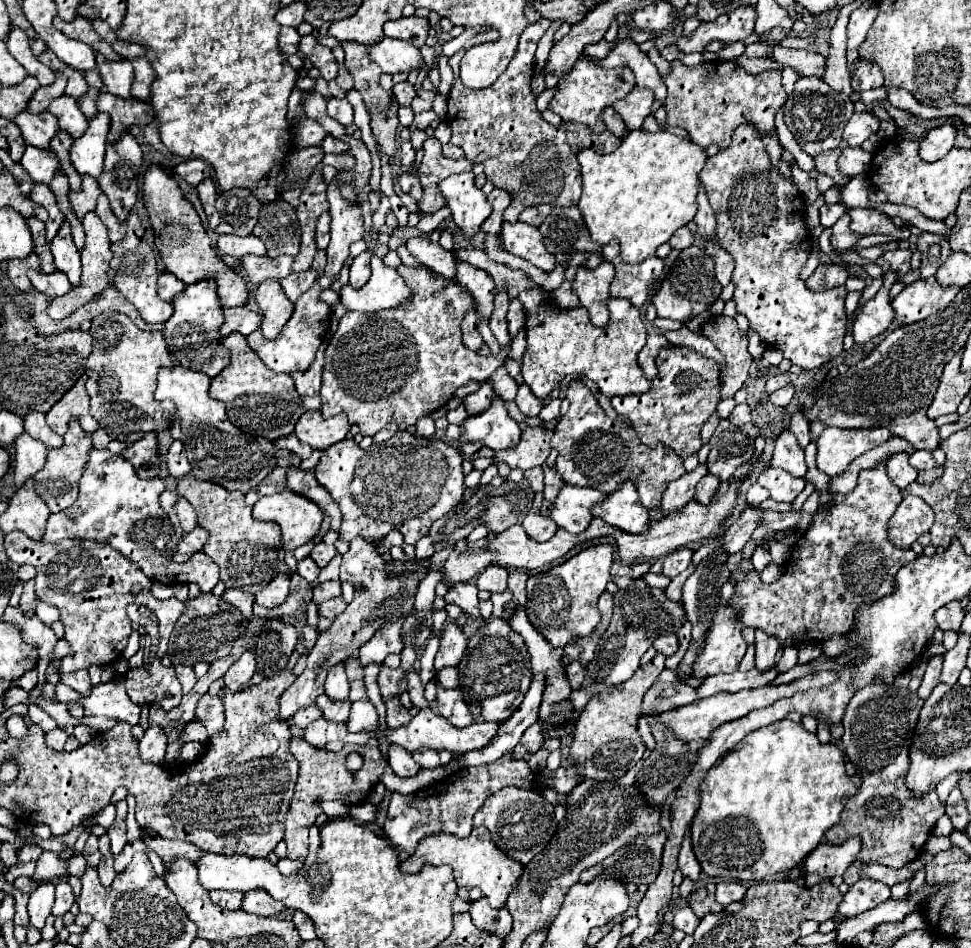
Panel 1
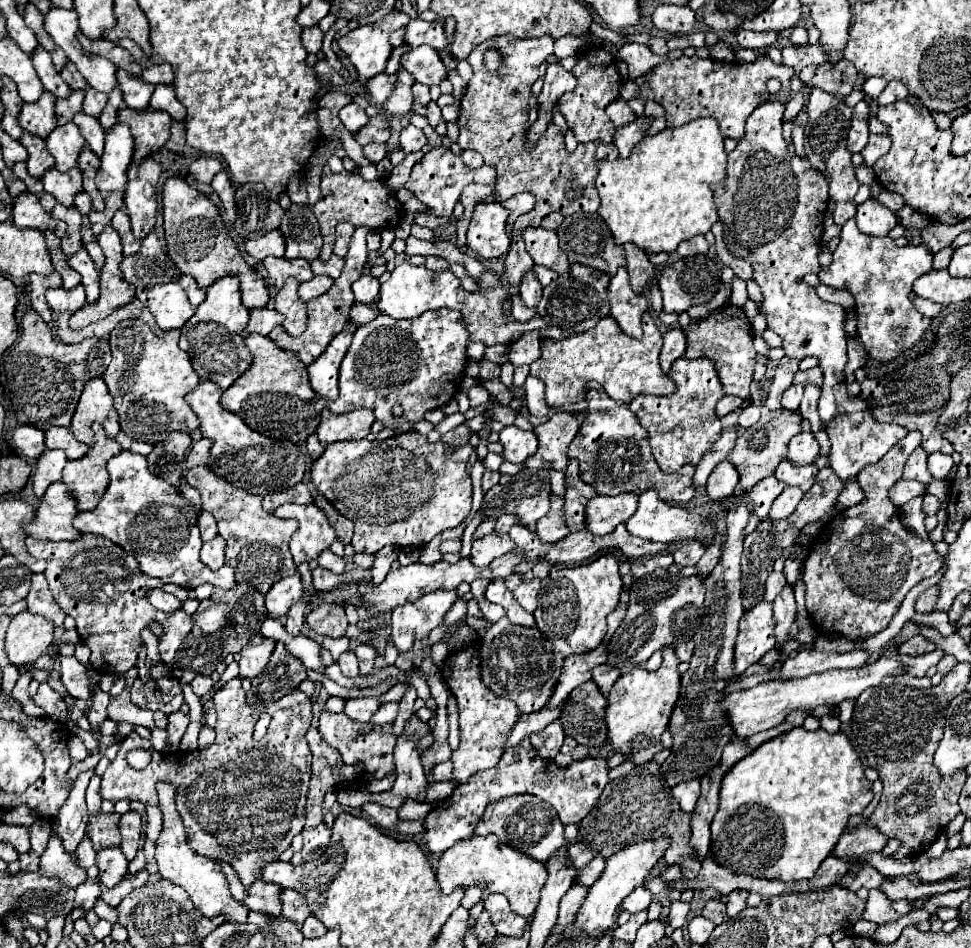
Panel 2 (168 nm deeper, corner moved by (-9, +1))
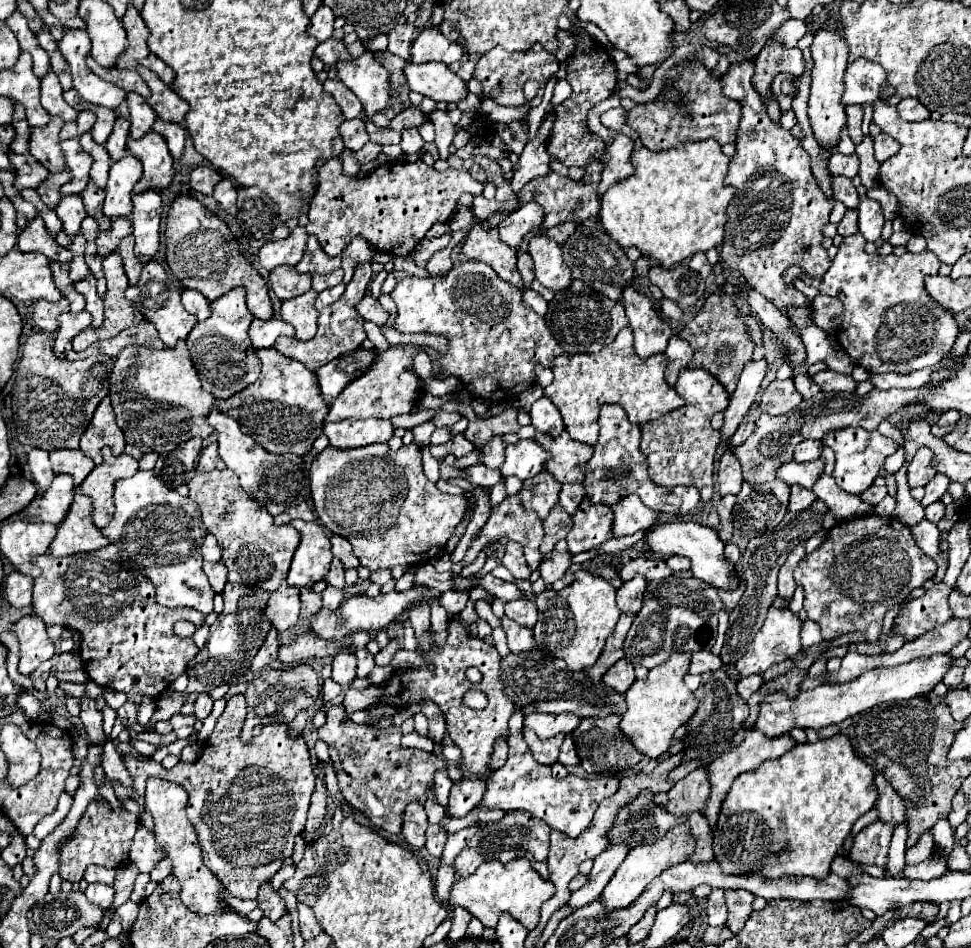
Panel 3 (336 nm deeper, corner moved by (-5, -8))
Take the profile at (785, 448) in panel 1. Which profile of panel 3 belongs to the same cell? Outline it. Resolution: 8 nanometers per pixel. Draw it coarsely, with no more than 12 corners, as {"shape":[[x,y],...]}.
{"shape":[[807,439],[795,447],[797,463],[815,461],[821,441]]}

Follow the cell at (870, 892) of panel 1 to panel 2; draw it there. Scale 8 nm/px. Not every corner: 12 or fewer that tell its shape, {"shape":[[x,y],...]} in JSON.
{"shape":[[869,890],[863,918],[875,924],[895,922],[913,908]]}

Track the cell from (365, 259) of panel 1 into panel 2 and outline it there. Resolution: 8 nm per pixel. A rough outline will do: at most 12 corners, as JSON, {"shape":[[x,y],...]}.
{"shape":[[361,276],[351,290],[357,302],[375,304],[379,300],[379,280]]}

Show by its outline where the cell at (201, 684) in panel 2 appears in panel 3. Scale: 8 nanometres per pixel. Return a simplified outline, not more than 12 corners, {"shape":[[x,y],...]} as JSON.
{"shape":[[205,693],[195,701],[195,717],[205,719],[213,699]]}

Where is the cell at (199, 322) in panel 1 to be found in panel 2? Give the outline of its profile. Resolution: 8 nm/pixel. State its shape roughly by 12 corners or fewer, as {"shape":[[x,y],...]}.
{"shape":[[219,278],[181,328],[201,380],[227,390],[253,356],[239,280]]}

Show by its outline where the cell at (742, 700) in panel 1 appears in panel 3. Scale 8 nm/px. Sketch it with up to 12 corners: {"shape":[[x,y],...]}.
{"shape":[[931,655],[765,695],[755,729],[819,731],[873,705],[929,693],[951,657]]}

